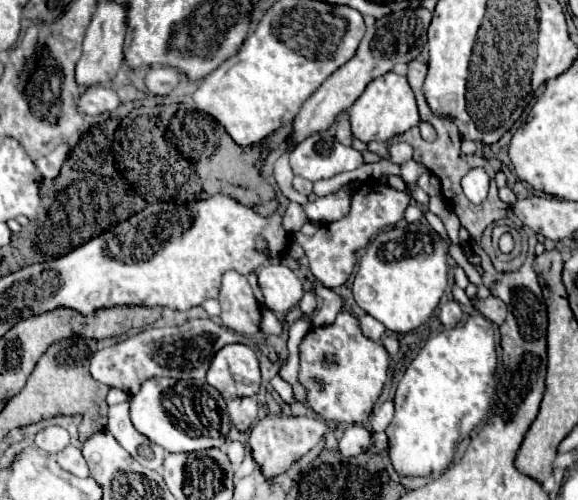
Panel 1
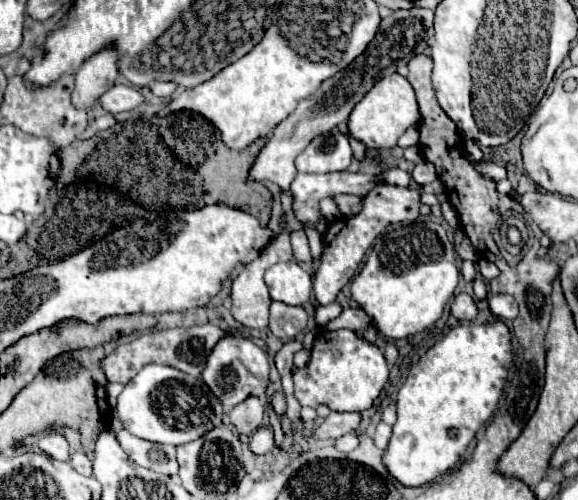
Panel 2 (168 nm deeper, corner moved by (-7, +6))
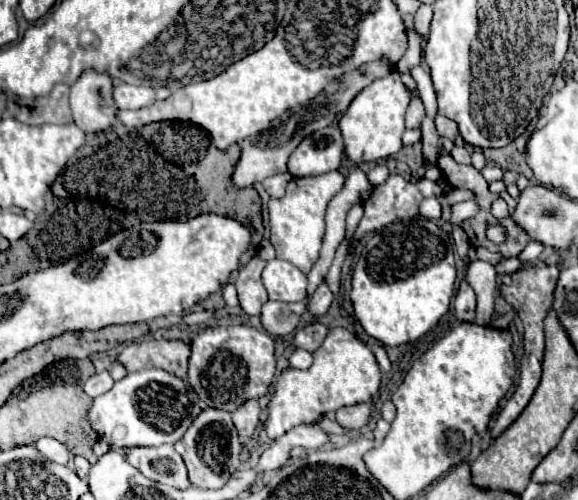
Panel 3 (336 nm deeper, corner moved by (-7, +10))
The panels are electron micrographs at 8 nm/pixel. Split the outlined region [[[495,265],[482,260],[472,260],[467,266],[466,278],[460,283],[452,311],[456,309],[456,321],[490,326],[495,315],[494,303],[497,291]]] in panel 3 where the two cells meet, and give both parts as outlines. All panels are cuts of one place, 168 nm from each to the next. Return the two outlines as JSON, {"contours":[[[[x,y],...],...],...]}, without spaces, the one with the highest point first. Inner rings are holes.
{"contours":[[[[472,260],[467,266],[466,280],[476,294],[476,318],[477,325],[490,326],[495,315],[494,303],[497,291],[497,273],[495,265],[482,260]]],[[[463,279],[455,292],[454,300],[452,300],[452,311],[456,309],[456,321],[458,322],[475,322],[476,318],[476,294],[468,280]]]]}

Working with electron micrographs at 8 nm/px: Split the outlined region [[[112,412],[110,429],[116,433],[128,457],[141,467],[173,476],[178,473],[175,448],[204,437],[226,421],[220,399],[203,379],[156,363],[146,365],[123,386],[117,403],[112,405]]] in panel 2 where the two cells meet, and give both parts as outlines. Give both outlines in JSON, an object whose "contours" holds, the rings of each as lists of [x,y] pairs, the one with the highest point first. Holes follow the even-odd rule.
{"contours":[[[[156,363],[146,365],[123,386],[117,403],[112,405],[112,412],[129,433],[145,441],[175,448],[204,437],[208,431],[226,421],[226,412],[220,399],[205,385],[203,379]]],[[[113,416],[113,420],[111,420],[110,429],[116,433],[117,440],[124,452],[137,465],[151,469],[153,472],[163,473],[163,475],[175,476],[178,473],[174,446],[152,443],[152,441],[145,441],[145,439],[136,437],[125,429],[116,416]]]]}

